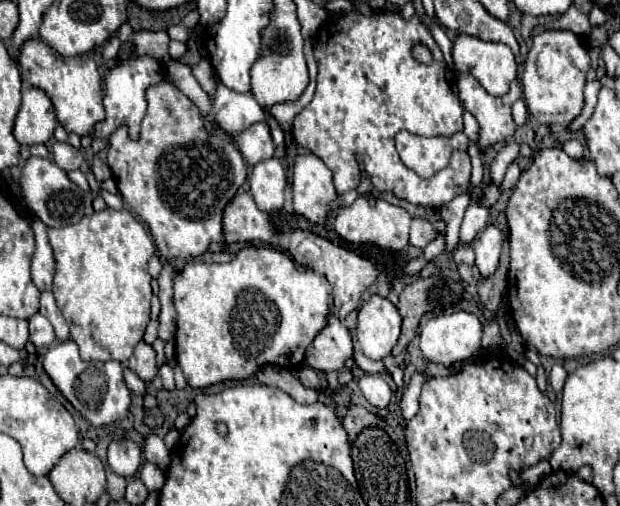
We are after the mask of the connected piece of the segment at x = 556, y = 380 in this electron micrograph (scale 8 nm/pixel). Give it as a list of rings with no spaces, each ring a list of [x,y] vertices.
[[[556,363],[552,369],[550,369],[550,375],[548,375],[548,381],[550,381],[550,385],[554,387],[554,391],[562,391],[562,385],[564,385],[564,381],[566,381],[566,369],[562,367],[562,363]]]

